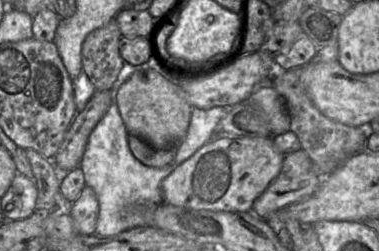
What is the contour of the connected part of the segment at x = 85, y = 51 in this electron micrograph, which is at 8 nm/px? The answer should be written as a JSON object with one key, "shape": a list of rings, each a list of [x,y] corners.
{"shape":[[[115,19],[87,35],[81,48],[82,71],[96,91],[114,91],[114,83],[124,66],[119,52],[122,35]]]}

